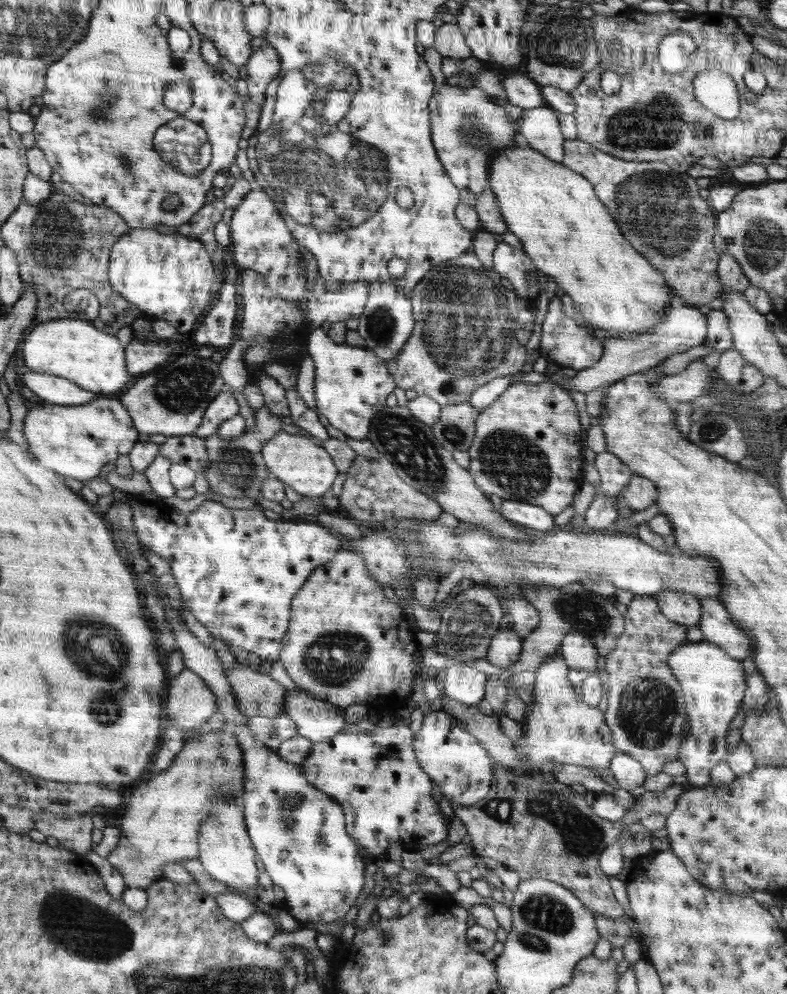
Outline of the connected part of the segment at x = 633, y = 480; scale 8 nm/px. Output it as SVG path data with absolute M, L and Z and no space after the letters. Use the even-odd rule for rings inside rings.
M632 475L624 492L617 495L615 510L619 517L628 517L633 512L646 510L655 503L656 485L640 475Z

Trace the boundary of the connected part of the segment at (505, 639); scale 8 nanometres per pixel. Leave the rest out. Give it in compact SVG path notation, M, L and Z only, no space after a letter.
M501 628L490 641L485 659L499 668L508 668L521 656L524 640L512 628Z

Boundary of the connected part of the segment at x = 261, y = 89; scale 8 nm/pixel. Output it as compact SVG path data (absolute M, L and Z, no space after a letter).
M266 45L250 55L249 62L245 64L250 101L264 104L265 89L279 75L280 63L280 57L272 45Z

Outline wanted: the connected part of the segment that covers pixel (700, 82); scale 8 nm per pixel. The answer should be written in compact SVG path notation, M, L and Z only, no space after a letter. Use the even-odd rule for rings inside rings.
M698 73L693 80L693 93L700 104L703 104L721 119L736 120L739 115L739 111L741 110L739 91L733 88L727 77L714 75L708 78L707 75Z

